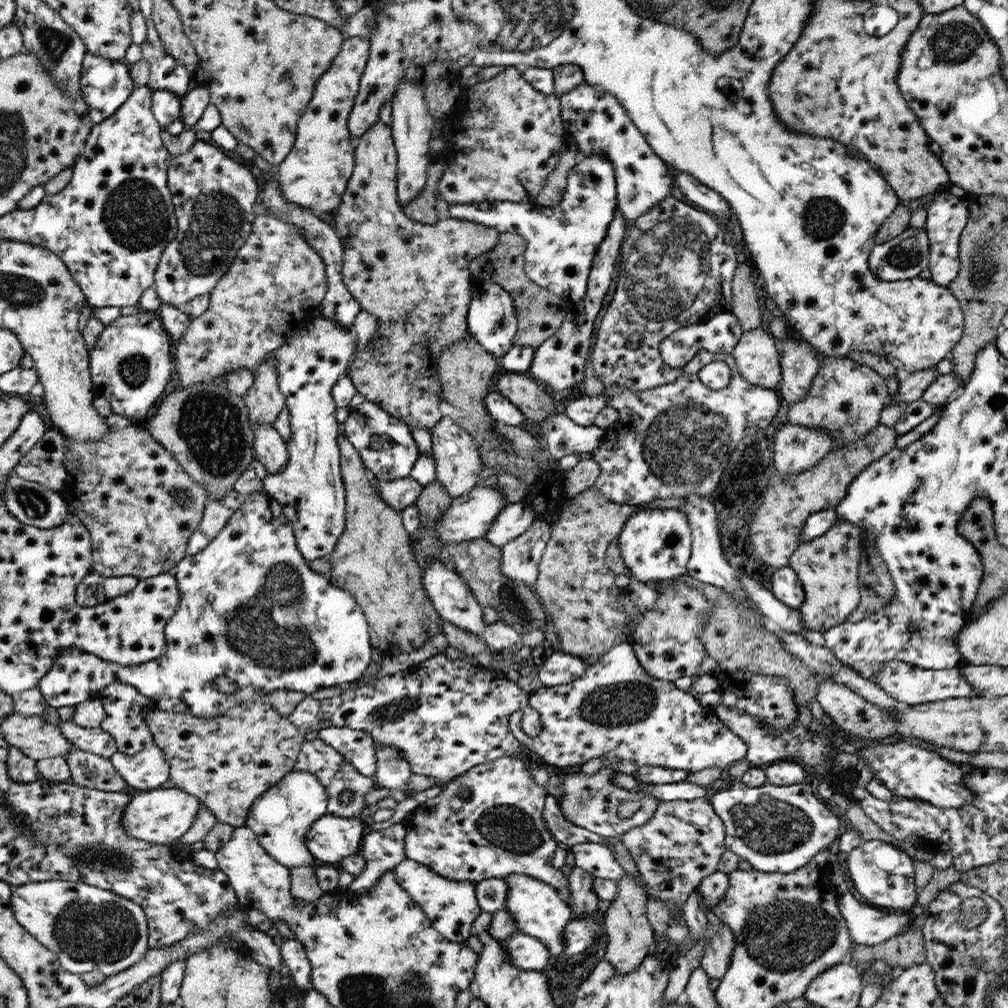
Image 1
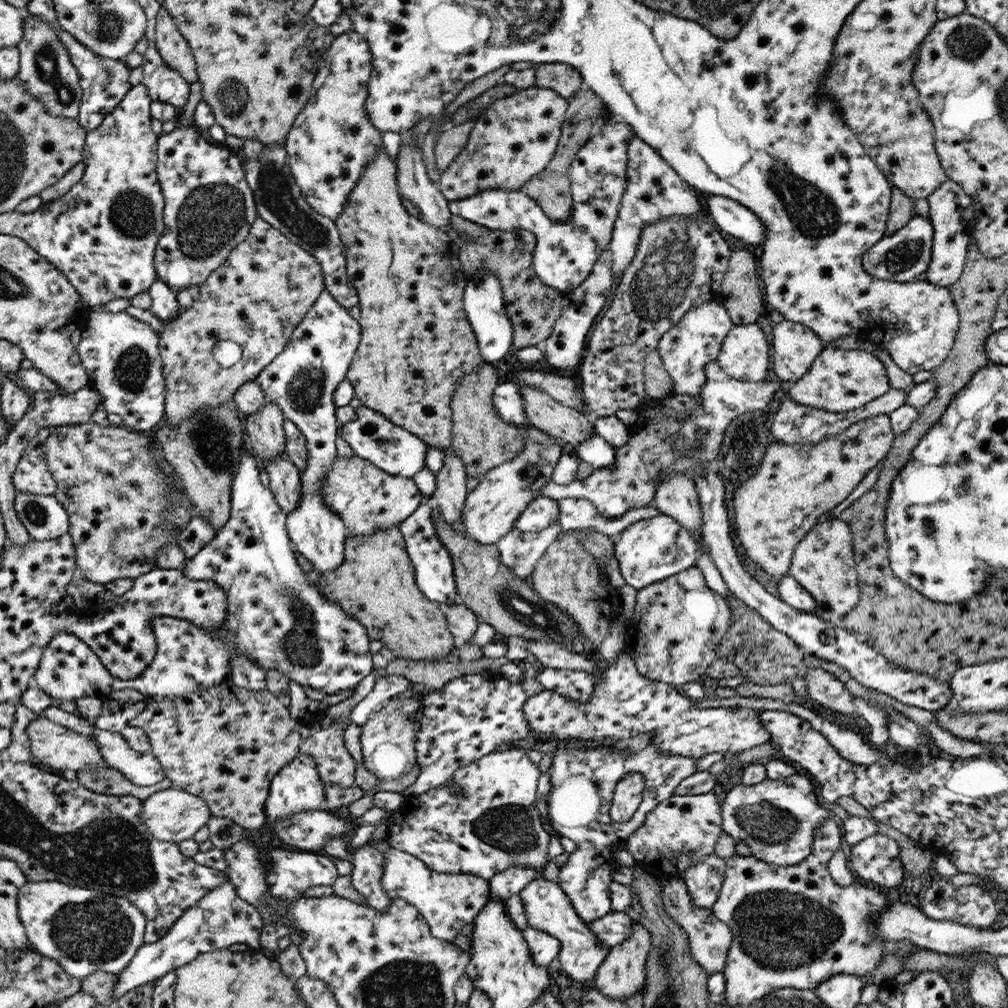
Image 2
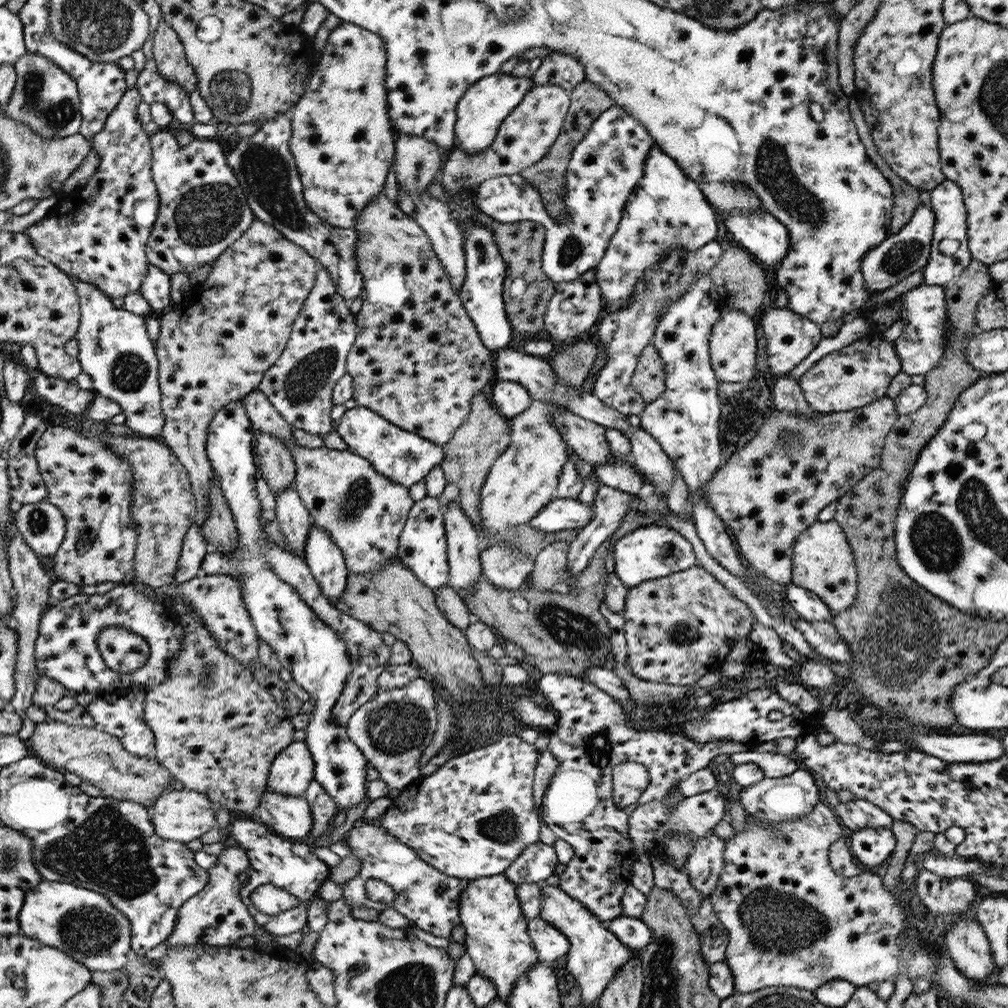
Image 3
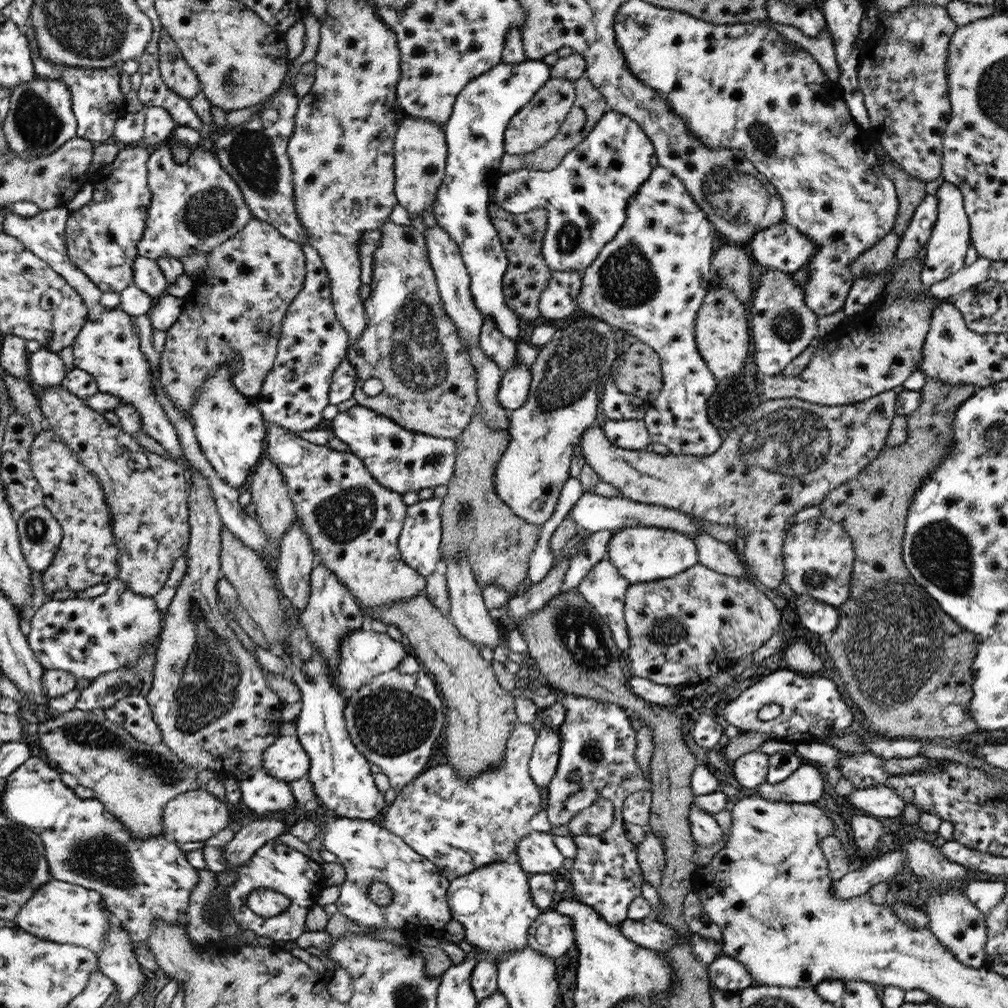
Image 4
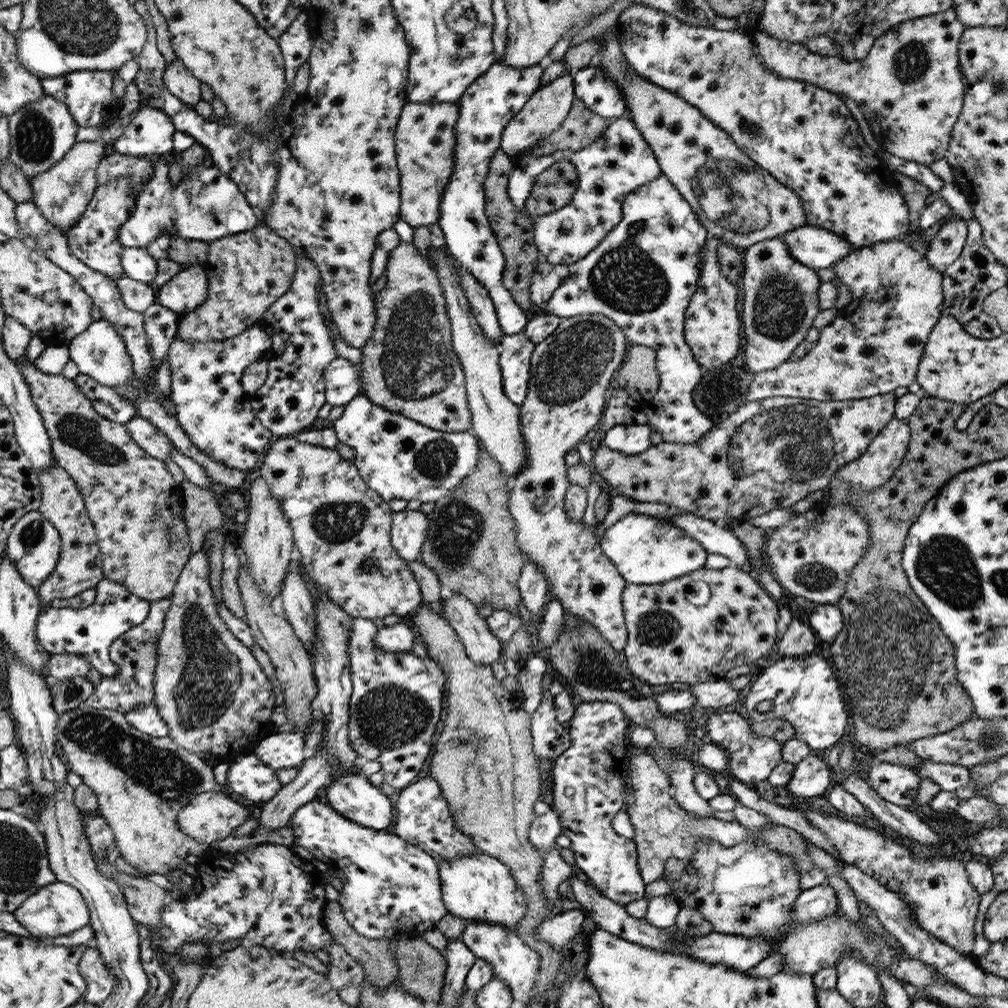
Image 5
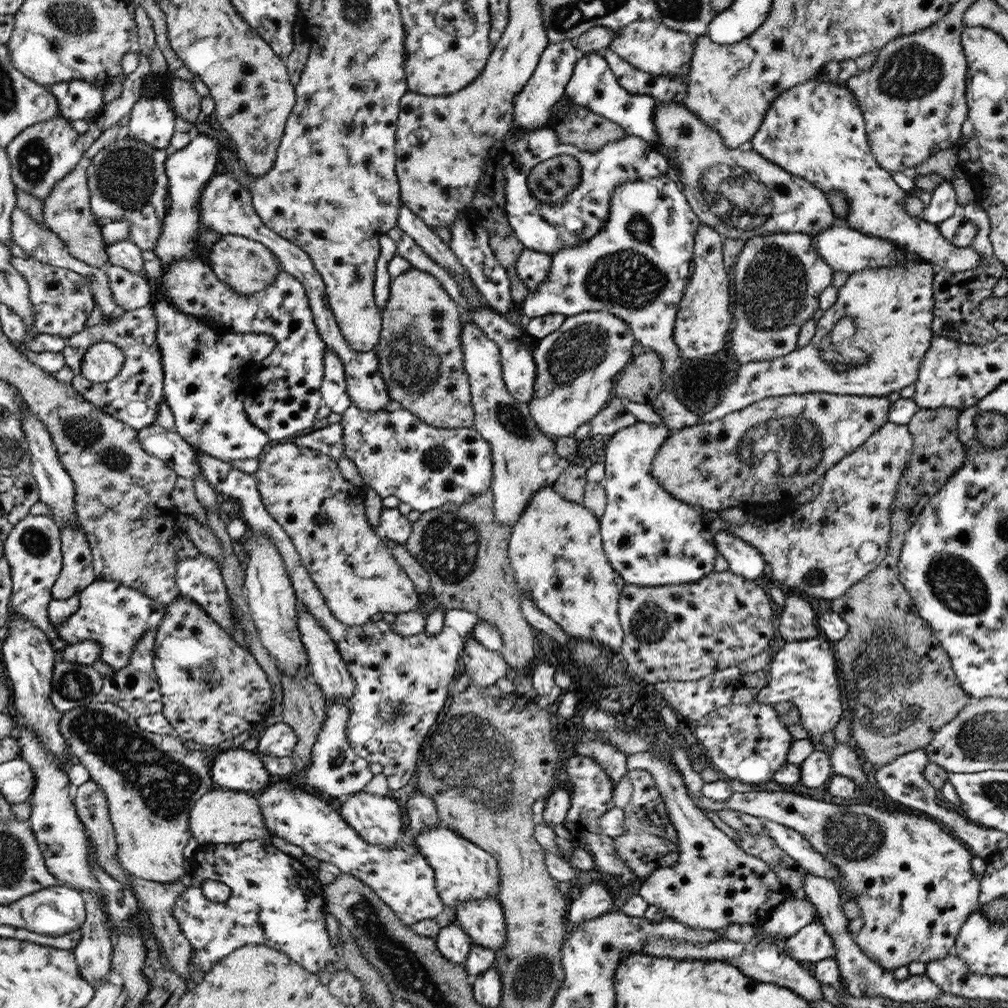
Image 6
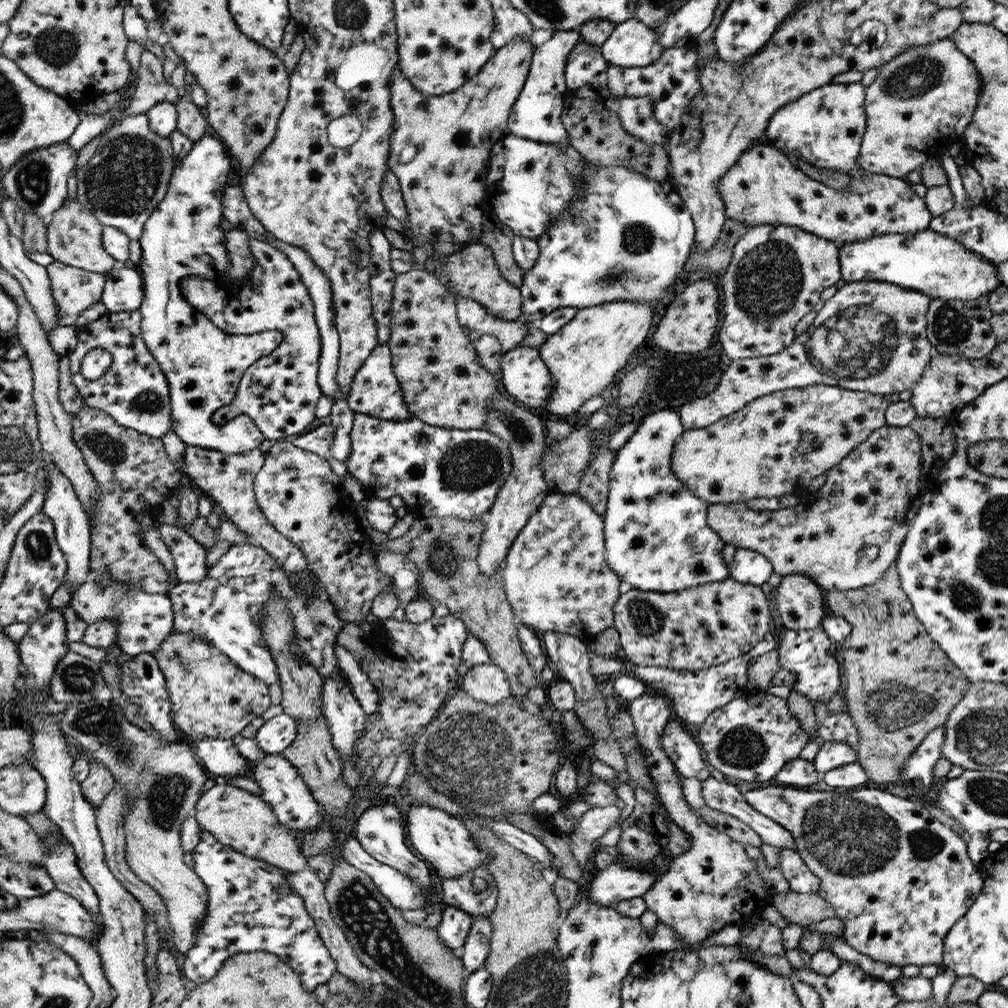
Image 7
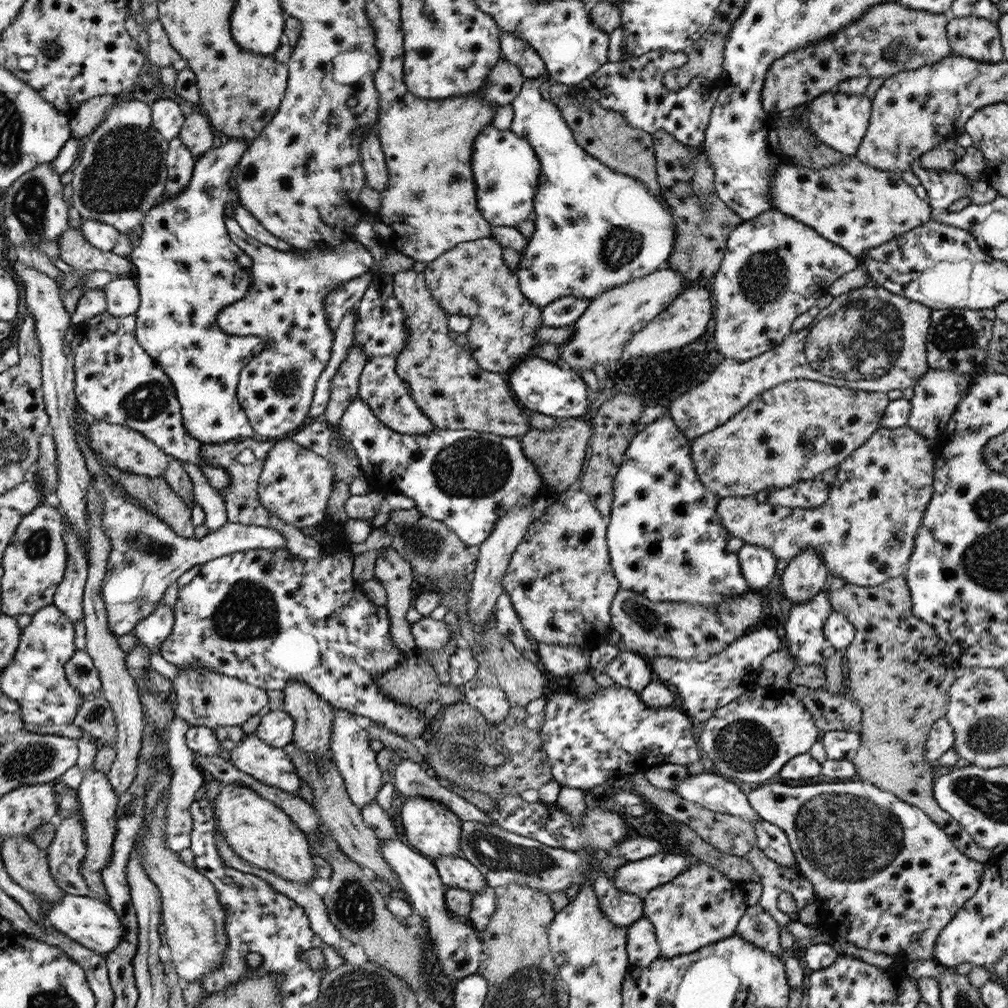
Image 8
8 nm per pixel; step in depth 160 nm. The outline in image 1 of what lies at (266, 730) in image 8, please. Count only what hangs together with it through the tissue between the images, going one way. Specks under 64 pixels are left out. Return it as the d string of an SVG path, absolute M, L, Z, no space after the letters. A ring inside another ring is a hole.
M292 770L281 781L278 781L272 789L269 789L264 796L256 800L252 806L252 812L248 816L245 825L256 833L260 846L274 859L282 864L286 869L300 869L302 867L316 868L320 863L314 858L311 850L307 847L306 836L311 830L311 826L317 820L328 813L329 795L325 786L319 778L305 770Z

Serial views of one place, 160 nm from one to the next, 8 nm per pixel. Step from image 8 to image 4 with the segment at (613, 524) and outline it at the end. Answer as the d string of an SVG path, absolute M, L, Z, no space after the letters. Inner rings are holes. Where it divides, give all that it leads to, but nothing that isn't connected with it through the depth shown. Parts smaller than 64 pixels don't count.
M643 419L603 420L601 424L612 444L623 449L650 449L652 439ZM622 527L607 545L608 562L612 563L630 584L656 582L688 570L698 563L696 543L690 536L658 527Z

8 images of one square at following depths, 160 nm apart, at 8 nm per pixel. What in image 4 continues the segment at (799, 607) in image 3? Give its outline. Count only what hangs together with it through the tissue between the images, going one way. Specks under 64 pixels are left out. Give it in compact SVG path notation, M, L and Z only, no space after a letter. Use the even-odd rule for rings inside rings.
M808 594L797 595L796 609L801 624L809 631L819 634L822 639L826 639L838 626L838 608L820 602Z

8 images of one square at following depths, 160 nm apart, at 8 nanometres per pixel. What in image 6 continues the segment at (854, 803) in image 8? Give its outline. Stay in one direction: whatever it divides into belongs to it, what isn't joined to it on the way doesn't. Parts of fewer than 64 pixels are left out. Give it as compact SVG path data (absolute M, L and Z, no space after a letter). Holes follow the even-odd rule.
M750 791L750 792L737 792L732 793L730 798L727 798L724 802L718 802L711 798L706 798L701 794L700 796L700 808L706 811L720 811L720 810L737 810L738 812L745 812L763 818L768 821L774 821L784 826L797 830L805 839L811 842L811 845L821 854L824 858L836 866L839 872L839 878L834 880L837 884L837 889L844 900L852 900L858 903L861 908L861 916L864 919L864 925L857 934L854 934L855 941L858 946L864 951L866 956L869 956L871 961L878 963L884 970L892 972L895 968L900 966L908 966L910 962L924 962L942 958L944 955L952 952L955 948L955 942L957 941L958 933L962 928L962 925L966 922L966 919L970 914L976 911L979 907L979 894L980 883L978 876L972 870L971 861L973 853L970 849L963 844L963 842L956 838L951 832L947 833L944 827L932 817L928 817L925 814L920 813L920 816L912 813L902 813L895 809L889 811L886 807L873 806L866 803L857 803L854 805L836 805L834 803L827 803L824 800L814 799L814 797L807 797L806 795L798 795L796 792L791 793L788 791Z

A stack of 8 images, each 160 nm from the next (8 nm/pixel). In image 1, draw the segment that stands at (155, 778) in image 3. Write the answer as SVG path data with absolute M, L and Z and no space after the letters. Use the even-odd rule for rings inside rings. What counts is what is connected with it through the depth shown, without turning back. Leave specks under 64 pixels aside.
M14 712L1 720L1 728L7 746L15 746L35 761L64 757L74 748L60 727L49 724L41 716L26 717Z

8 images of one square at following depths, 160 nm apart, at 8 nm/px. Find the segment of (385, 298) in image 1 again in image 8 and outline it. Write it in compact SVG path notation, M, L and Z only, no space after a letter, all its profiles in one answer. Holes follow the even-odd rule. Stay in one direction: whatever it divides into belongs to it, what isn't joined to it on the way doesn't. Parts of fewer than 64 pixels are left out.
M412 268L397 272L393 275L393 285L393 297L404 311L405 324L409 330L407 343L396 356L395 371L397 376L406 383L410 396L421 408L422 414L425 414L437 429L466 429L517 438L529 432L530 426L526 426L528 418L522 412L523 408L516 404L502 374L496 374L480 366L465 345L460 346L456 344L456 340L450 338L450 327L447 321L450 314L433 297L423 272L413 271Z

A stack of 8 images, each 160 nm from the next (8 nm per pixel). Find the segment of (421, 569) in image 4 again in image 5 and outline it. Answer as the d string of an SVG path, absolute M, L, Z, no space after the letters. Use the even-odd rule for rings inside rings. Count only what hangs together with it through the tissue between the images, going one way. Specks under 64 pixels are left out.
M404 509L395 514L391 529L392 543L407 563L420 560L423 545L429 538L430 522L429 515L420 510Z

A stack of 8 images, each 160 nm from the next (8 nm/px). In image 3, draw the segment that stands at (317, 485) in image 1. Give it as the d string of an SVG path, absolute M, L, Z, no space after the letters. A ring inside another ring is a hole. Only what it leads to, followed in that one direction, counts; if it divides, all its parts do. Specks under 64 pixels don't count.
M320 266L313 290L294 321L286 349L264 374L259 389L293 428L324 437L332 430L332 388L348 372L349 352L356 345L360 333L356 315L349 309L350 304L351 300L338 292L329 271ZM312 524L305 542L305 563L310 567L322 596L334 605L349 582L347 560L334 538L324 528Z

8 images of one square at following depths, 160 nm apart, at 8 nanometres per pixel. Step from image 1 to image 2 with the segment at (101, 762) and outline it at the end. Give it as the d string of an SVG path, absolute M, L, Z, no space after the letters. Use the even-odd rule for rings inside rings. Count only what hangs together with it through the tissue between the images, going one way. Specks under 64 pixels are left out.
M81 770L76 773L77 781L92 792L112 796L132 795L144 802L151 794L174 788L172 781L164 777L158 784L148 787L139 787L132 784L119 770L89 771Z

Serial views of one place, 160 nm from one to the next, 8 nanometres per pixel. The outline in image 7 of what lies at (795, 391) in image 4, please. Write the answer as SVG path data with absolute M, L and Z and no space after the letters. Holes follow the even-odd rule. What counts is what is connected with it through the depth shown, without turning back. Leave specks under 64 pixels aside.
M876 280L847 282L817 312L811 327L804 334L797 336L786 350L765 357L733 360L713 393L706 397L698 397L681 407L678 413L681 423L686 431L701 429L738 412L755 398L779 390L805 386L839 386L846 390L883 396L910 390L928 368L934 354L932 343L927 337L927 310L931 299L923 292L889 282Z

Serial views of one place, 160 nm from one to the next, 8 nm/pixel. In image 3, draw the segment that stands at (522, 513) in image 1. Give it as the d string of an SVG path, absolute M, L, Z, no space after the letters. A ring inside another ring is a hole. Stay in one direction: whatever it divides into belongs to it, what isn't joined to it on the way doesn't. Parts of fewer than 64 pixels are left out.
M554 498L542 509L527 526L533 526L544 532L557 530L581 529L592 520L595 513L594 504L584 504L578 499Z

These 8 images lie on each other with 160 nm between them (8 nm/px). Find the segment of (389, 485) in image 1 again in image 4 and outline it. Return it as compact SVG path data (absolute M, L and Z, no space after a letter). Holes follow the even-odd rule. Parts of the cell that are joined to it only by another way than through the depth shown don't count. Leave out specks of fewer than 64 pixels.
M268 421L266 430L266 454L283 472L299 521L309 534L316 562L328 567L345 584L361 610L390 606L394 602L424 594L425 577L404 561L399 550L399 537L404 529L408 509L403 495L382 486L362 459L349 451L334 450L327 444L312 444L294 431Z

